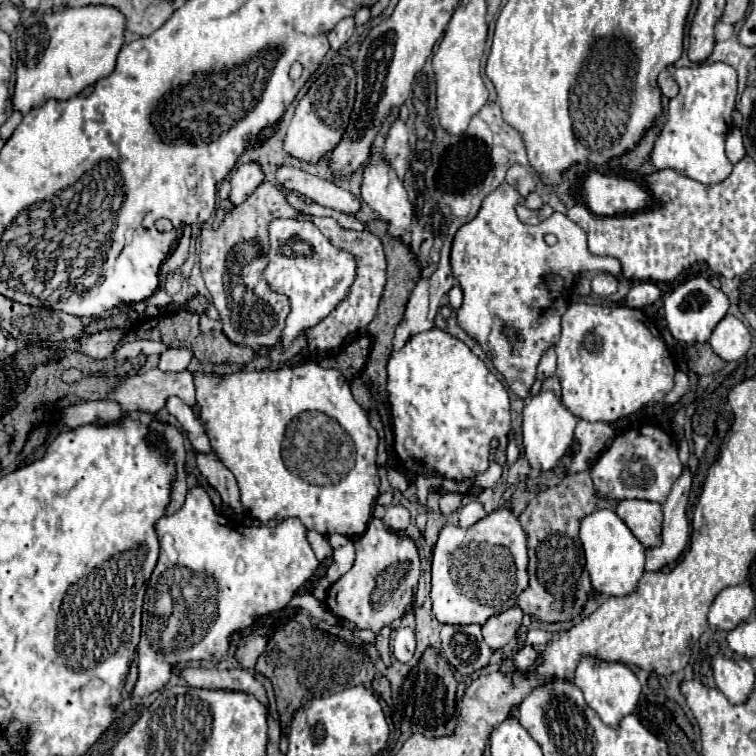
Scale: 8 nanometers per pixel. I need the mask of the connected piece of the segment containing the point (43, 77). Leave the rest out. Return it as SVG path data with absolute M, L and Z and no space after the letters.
M104 5L64 9L58 13L30 15L16 37L16 87L12 109L22 115L44 105L48 99L64 101L76 97L84 87L112 73L116 55L124 43L124 15Z

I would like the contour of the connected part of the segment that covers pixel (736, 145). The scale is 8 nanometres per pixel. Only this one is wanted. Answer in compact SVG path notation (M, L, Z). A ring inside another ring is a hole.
M732 127L726 136L726 155L732 163L738 163L746 151L744 151L744 145L742 145L742 135L737 127Z

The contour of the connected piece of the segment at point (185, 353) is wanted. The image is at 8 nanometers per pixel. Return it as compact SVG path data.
M168 349L162 353L158 369L168 373L168 371L184 371L188 363L192 361L192 351L190 349Z

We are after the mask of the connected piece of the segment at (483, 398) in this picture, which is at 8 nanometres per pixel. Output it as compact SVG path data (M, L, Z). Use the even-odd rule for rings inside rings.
M438 327L422 331L422 333L414 333L414 335L408 337L408 341L404 343L402 349L392 349L390 351L386 369L388 369L388 403L390 403L390 417L392 417L392 431L394 431L394 451L396 451L398 459L404 465L406 471L410 471L414 475L432 475L432 473L436 473L436 475L444 475L446 479L454 479L454 481L474 479L476 475L480 475L480 473L484 473L488 469L490 441L494 437L500 439L500 447L498 447L498 453L496 453L496 463L506 465L506 445L508 445L508 435L510 435L510 401L508 401L508 393L506 393L504 385L500 383L500 379L488 371L484 361L480 357L476 357L464 341L460 341L458 337L454 337L448 331L438 329Z

